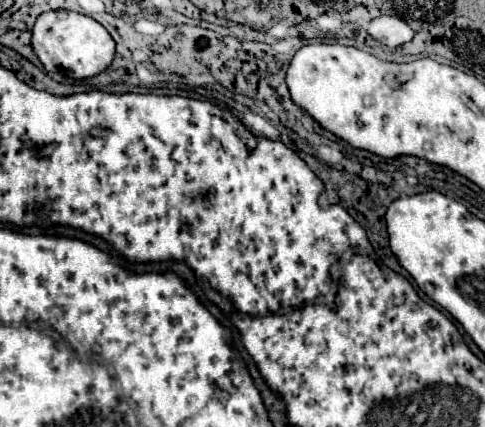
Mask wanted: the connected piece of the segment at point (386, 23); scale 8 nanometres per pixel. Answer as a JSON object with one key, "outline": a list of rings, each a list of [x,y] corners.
{"outline":[[[379,16],[379,18],[371,20],[367,26],[367,32],[377,42],[381,42],[389,48],[401,46],[401,44],[413,40],[413,36],[415,36],[415,32],[407,26],[407,22],[403,22],[401,18],[395,18],[395,16]]]}

